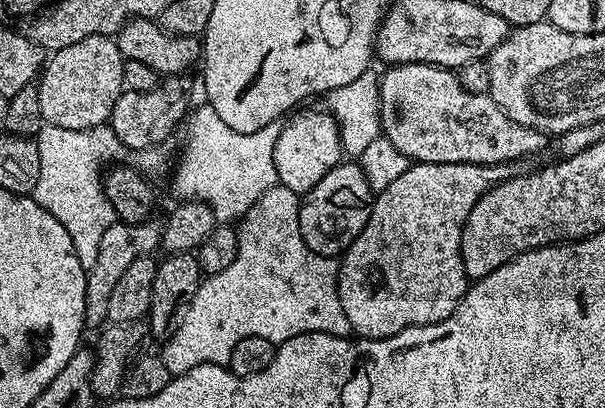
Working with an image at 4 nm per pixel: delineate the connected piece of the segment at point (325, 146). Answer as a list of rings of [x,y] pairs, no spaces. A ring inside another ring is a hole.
[[[320,108],[320,110],[307,110],[304,114],[298,114],[290,119],[292,122],[288,126],[284,125],[280,129],[273,150],[273,164],[277,168],[278,185],[302,196],[308,194],[320,182],[325,172],[339,165],[344,152],[343,135],[338,122],[330,112]]]

